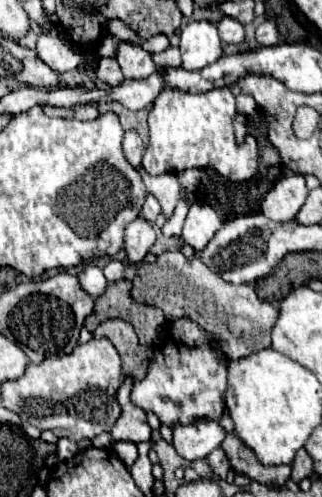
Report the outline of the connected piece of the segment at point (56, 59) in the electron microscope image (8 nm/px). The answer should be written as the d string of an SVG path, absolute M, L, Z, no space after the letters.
M53 35L39 37L37 55L43 63L47 63L57 73L77 69L79 61L81 61L81 53L67 39L53 37Z

